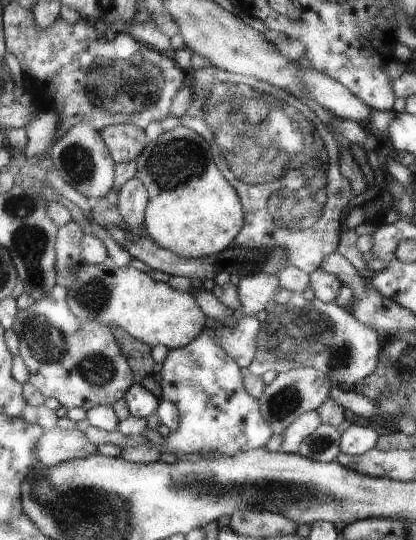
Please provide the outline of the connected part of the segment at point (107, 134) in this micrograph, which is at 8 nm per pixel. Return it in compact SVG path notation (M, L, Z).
M114 124L100 133L101 140L110 150L115 164L135 161L143 150L151 144L143 128L132 124Z

